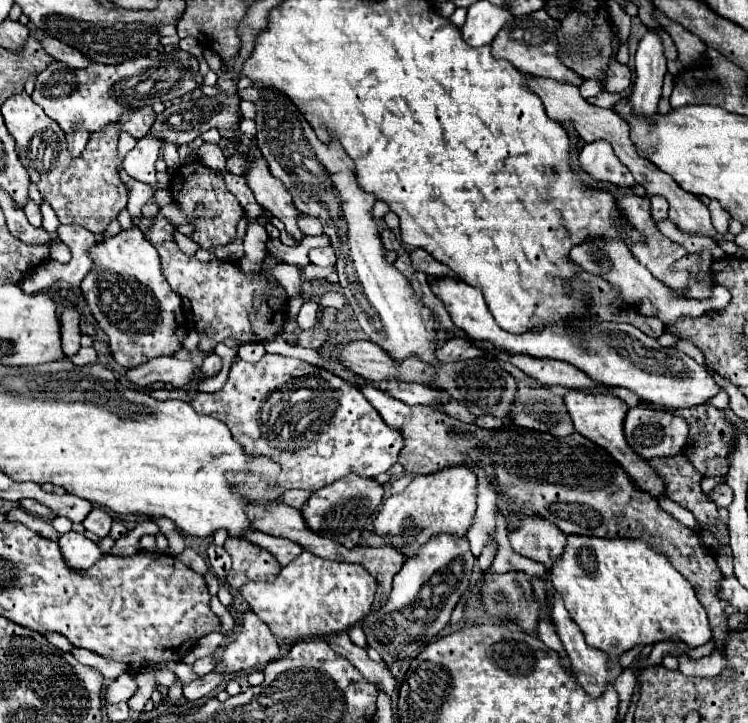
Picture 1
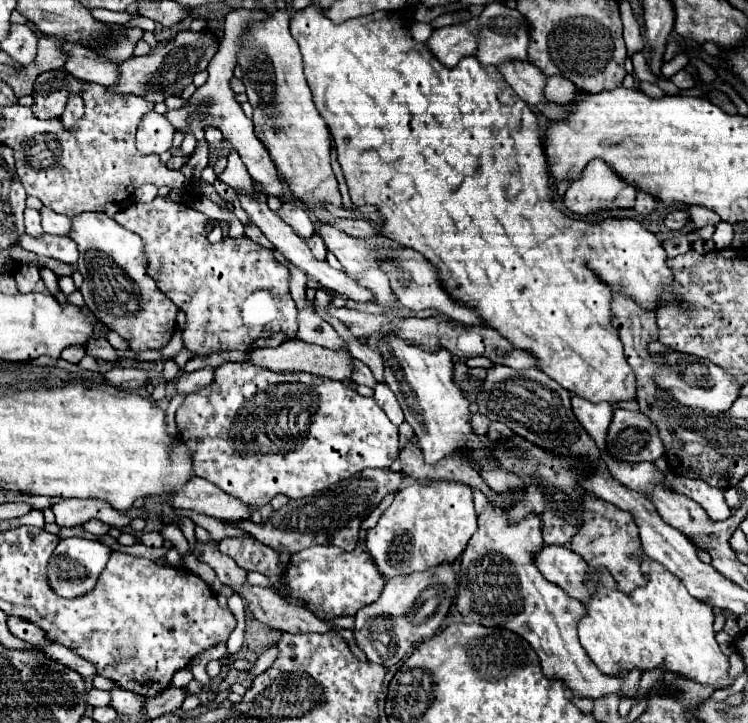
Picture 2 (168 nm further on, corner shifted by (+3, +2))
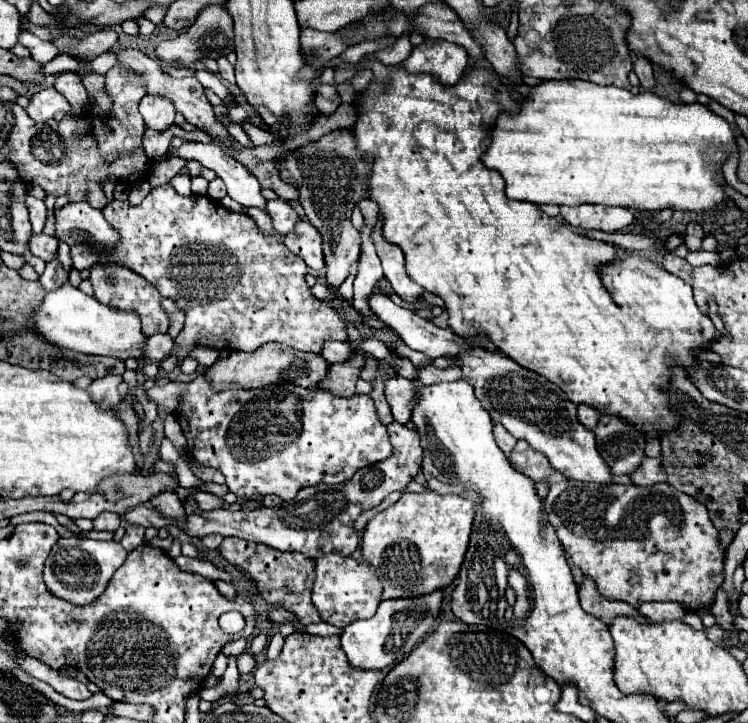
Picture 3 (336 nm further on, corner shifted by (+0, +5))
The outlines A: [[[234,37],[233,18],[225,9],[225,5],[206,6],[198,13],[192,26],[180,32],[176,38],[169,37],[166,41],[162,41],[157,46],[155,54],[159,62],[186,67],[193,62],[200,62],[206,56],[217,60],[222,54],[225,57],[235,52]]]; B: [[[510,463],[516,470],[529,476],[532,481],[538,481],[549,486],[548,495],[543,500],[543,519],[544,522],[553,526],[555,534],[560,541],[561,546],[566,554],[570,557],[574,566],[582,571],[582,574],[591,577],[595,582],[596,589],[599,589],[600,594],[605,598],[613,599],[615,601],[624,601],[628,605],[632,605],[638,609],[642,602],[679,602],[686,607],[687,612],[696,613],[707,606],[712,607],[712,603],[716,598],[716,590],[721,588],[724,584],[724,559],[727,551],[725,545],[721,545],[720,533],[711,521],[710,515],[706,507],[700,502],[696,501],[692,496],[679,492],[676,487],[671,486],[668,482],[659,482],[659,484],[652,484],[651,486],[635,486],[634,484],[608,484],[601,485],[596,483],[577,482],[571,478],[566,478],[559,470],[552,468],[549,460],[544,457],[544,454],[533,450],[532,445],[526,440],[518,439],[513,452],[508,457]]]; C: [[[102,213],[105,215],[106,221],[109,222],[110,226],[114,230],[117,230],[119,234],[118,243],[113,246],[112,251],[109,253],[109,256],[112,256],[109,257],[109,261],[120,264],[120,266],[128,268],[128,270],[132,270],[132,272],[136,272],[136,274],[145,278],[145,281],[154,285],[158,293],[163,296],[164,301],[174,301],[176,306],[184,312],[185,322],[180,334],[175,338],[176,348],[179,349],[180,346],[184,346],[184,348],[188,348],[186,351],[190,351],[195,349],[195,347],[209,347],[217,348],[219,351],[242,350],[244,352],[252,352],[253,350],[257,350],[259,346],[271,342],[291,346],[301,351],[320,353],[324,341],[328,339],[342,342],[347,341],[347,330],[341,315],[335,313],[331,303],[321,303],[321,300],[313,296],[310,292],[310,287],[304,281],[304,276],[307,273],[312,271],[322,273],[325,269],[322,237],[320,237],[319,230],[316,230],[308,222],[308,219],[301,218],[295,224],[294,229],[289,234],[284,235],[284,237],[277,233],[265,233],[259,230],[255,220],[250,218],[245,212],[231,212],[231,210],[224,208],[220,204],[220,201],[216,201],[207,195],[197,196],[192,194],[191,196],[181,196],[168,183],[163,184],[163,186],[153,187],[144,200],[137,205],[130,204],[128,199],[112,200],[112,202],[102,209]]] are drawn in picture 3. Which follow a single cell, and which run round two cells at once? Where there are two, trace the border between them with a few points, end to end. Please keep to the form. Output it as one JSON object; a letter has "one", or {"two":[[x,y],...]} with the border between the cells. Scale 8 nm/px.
{"A":"one","B":"one","C":{"two":[[283,237],[283,245],[289,251],[295,253],[310,271]]}}

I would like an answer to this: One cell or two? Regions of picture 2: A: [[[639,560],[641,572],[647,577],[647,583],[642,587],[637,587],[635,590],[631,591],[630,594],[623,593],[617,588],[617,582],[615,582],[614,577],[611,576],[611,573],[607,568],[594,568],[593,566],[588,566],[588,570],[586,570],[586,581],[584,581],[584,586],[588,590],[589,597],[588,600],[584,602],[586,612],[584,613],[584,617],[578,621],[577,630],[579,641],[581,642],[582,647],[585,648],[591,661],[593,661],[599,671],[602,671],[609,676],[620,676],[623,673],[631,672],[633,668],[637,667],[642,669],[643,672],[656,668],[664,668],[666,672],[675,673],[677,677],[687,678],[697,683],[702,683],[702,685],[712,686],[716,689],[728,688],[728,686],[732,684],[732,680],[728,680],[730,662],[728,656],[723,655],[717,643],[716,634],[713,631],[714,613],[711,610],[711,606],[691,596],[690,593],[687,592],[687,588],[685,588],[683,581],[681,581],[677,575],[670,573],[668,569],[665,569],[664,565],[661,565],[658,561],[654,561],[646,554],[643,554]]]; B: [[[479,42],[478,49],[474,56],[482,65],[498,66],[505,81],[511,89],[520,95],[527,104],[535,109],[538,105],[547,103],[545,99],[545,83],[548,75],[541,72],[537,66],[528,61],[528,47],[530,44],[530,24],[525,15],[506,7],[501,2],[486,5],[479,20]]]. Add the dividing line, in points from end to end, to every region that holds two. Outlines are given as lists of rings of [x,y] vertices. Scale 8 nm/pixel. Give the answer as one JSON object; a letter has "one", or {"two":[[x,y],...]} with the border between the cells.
{"A":"one","B":{"two":[[527,61],[510,60],[497,65]]}}

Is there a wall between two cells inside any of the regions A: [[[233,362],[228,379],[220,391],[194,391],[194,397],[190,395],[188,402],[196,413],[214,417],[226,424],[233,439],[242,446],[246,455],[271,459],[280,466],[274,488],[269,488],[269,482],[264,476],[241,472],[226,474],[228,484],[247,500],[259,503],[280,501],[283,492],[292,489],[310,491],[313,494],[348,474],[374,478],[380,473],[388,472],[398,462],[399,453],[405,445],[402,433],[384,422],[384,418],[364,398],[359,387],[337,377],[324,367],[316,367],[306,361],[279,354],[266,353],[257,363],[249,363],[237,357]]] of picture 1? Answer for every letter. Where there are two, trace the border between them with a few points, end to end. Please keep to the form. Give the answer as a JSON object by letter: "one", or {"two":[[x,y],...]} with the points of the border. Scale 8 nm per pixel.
{"A":"one"}

